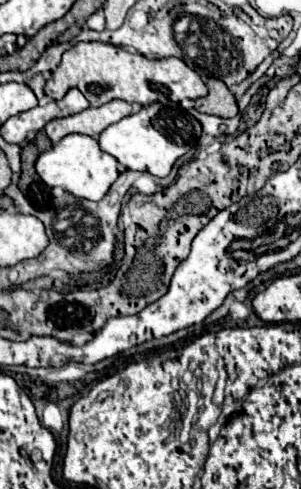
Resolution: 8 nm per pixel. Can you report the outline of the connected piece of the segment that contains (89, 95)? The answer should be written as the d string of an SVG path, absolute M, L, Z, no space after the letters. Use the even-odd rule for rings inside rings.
M78 42L68 52L64 52L62 62L48 78L44 90L50 98L60 100L70 88L80 88L90 106L102 106L114 98L120 98L128 104L132 102L152 104L162 102L162 92L172 102L206 96L206 84L202 82L202 78L192 68L188 68L180 58L148 60L138 52L132 54L120 46L104 42Z

